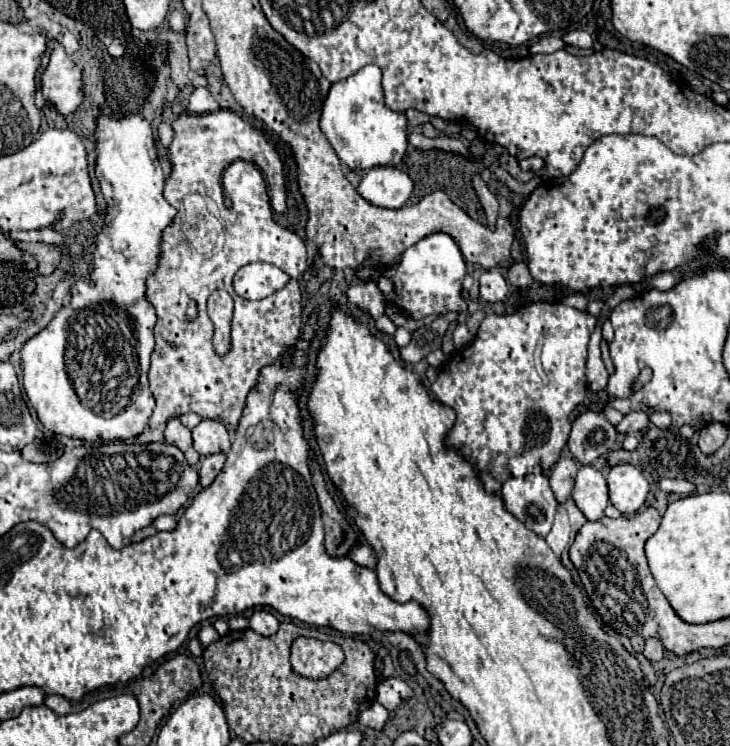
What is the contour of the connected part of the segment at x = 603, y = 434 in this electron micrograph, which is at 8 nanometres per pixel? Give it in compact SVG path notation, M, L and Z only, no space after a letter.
M585 412L581 414L571 428L569 452L581 464L591 464L599 456L611 452L617 442L617 430L601 414Z

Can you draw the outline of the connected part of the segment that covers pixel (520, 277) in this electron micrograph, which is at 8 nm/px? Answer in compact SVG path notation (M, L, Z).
M511 264L509 266L509 276L507 276L509 284L513 286L529 286L533 280L531 280L531 274L527 270L525 264Z

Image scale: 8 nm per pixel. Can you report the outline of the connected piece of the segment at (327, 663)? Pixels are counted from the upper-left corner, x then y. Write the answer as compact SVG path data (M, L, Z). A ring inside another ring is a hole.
M297 638L291 646L291 666L307 678L325 678L343 662L343 650L335 642Z

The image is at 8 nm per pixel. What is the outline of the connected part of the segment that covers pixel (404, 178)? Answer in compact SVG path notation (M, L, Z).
M371 168L357 186L357 192L379 208L401 208L413 192L413 180L397 168Z

